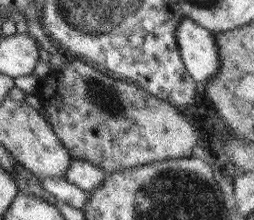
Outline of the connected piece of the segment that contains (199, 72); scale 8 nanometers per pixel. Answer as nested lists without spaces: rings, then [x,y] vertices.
[[[185,17],[176,36],[187,72],[203,87],[220,71],[220,50],[214,33]]]

